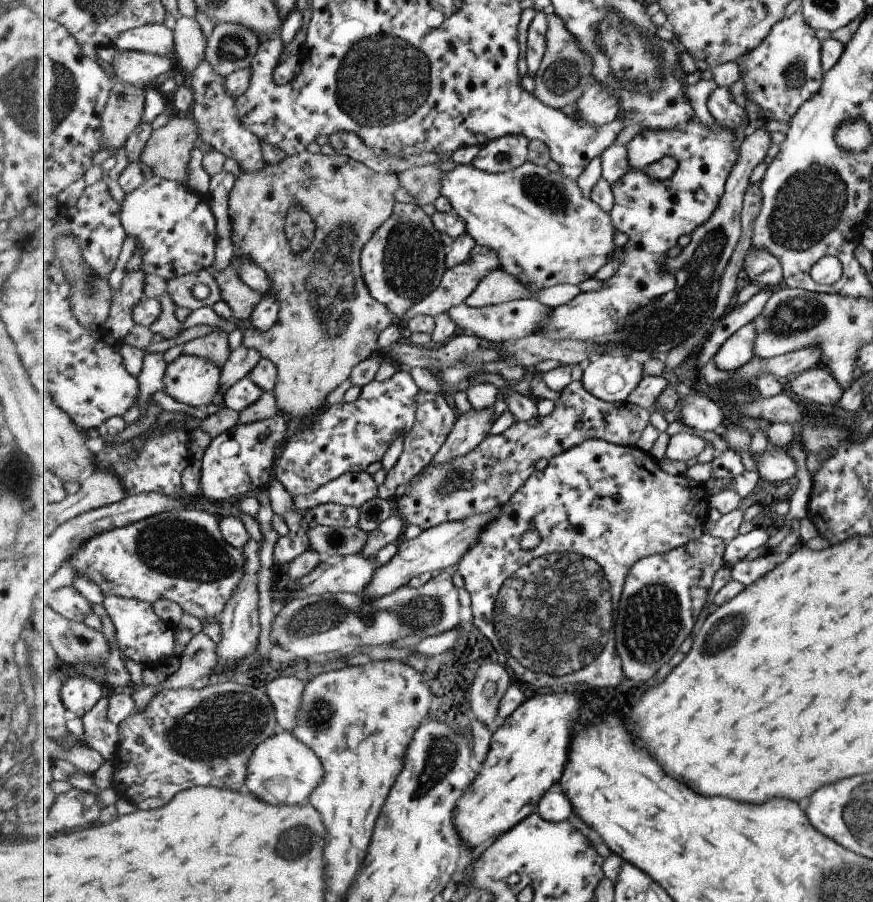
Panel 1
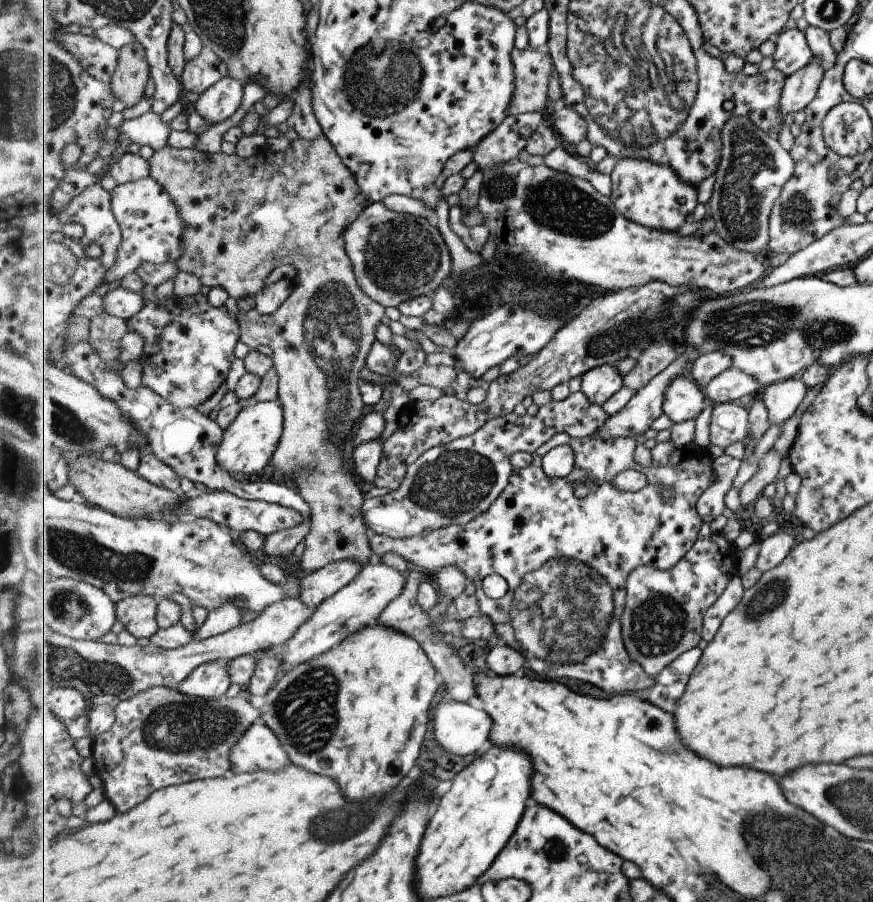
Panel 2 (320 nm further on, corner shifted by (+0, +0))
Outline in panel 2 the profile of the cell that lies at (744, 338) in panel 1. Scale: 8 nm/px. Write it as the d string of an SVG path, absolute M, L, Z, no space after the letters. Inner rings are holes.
M727 352L706 353L695 362L693 362L692 368L689 370L691 378L704 390L713 378L719 376L723 372L733 367L733 356L727 354Z

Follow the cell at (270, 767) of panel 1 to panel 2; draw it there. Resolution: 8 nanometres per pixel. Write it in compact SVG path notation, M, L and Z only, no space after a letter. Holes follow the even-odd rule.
M257 720L231 752L232 774L277 772L292 763L277 734Z

